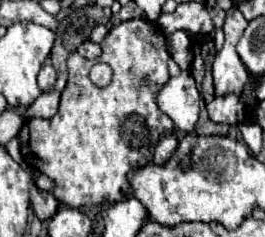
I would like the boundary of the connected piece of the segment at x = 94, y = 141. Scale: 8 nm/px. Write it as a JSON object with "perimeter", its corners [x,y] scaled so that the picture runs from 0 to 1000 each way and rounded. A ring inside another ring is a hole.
{"perimeter":[[[491,80],[491,89],[468,89],[468,97],[453,97],[453,105],[438,105],[438,114],[415,122],[415,139],[408,139],[400,165],[377,181],[377,198],[385,198],[385,232],[377,232],[377,249],[362,249],[362,266],[408,266],[408,274],[423,283],[423,308],[430,308],[430,316],[423,316],[423,350],[415,350],[408,367],[392,367],[392,376],[362,367],[362,359],[340,342],[340,325],[332,325],[340,283],[355,274],[355,257],[332,257],[332,249],[317,249],[309,232],[294,232],[294,224],[279,215],[279,224],[257,241],[257,359],[249,359],[249,376],[234,384],[234,418],[226,418],[219,477],[211,477],[196,502],[106,502],[106,511],[91,519],[91,536],[75,544],[75,561],[68,561],[83,662],[91,662],[91,671],[113,671],[121,696],[128,696],[128,713],[158,722],[166,738],[181,738],[181,747],[204,764],[211,789],[196,797],[196,823],[204,823],[219,848],[234,848],[234,857],[257,865],[257,873],[287,873],[287,882],[294,882],[294,873],[317,873],[317,865],[392,865],[392,857],[408,857],[408,848],[415,848],[415,857],[468,848],[475,823],[468,823],[460,806],[483,806],[483,764],[475,764],[483,722],[498,722],[506,705],[536,705],[536,696],[566,688],[566,679],[574,679],[574,654],[581,654],[581,620],[589,620],[604,570],[657,553],[649,502],[634,502],[634,485],[619,485],[619,477],[596,460],[596,443],[589,443],[596,376],[619,367],[619,350],[634,350],[634,333],[642,333],[642,316],[634,316],[642,198],[634,198],[626,148],[619,148],[611,122],[596,114],[596,97],[558,89],[558,80]],[[513,266],[543,266],[543,316],[528,308],[528,291],[521,291]]]}

